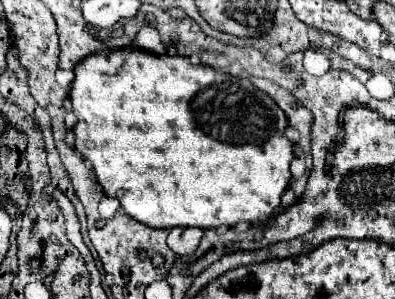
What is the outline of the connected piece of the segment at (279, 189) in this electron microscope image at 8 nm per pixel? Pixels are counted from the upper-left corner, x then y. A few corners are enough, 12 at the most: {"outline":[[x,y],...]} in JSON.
{"outline":[[87,56],[75,148],[151,228],[267,224],[287,116],[249,80]]}

